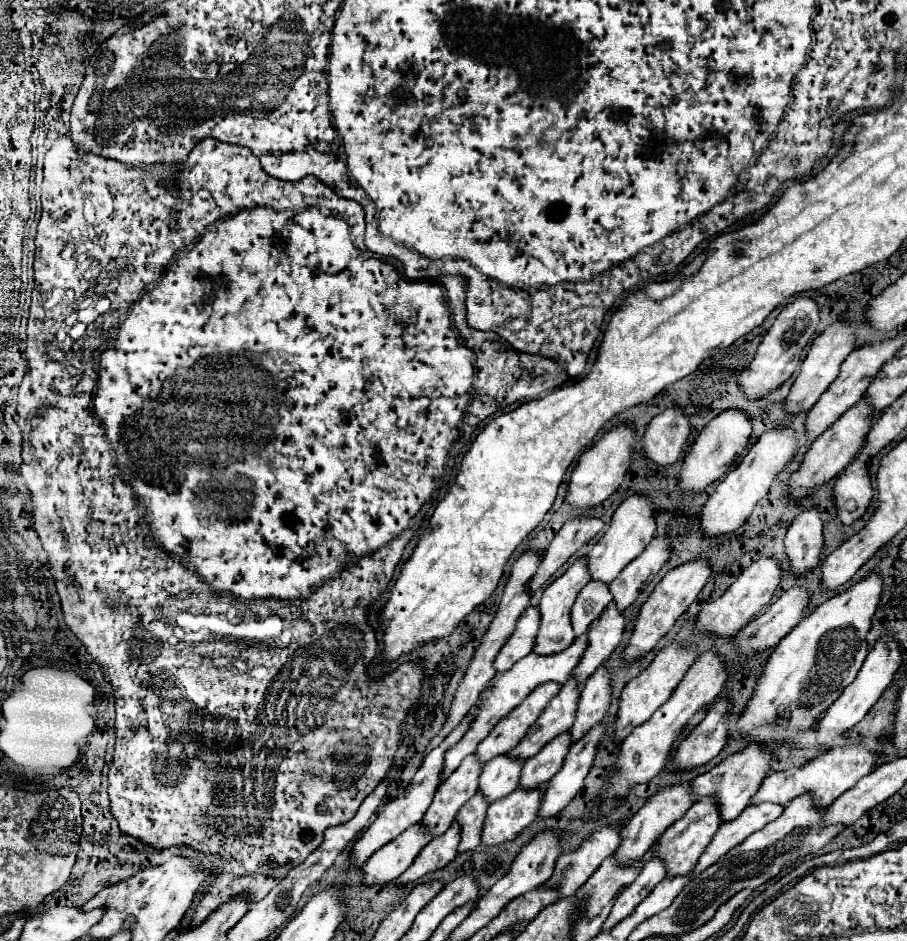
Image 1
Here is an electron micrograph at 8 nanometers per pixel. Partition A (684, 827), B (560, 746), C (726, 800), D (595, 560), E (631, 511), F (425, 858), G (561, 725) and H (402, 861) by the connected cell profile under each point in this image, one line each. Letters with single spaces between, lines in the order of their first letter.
A
B
C
D E
F
G
H

